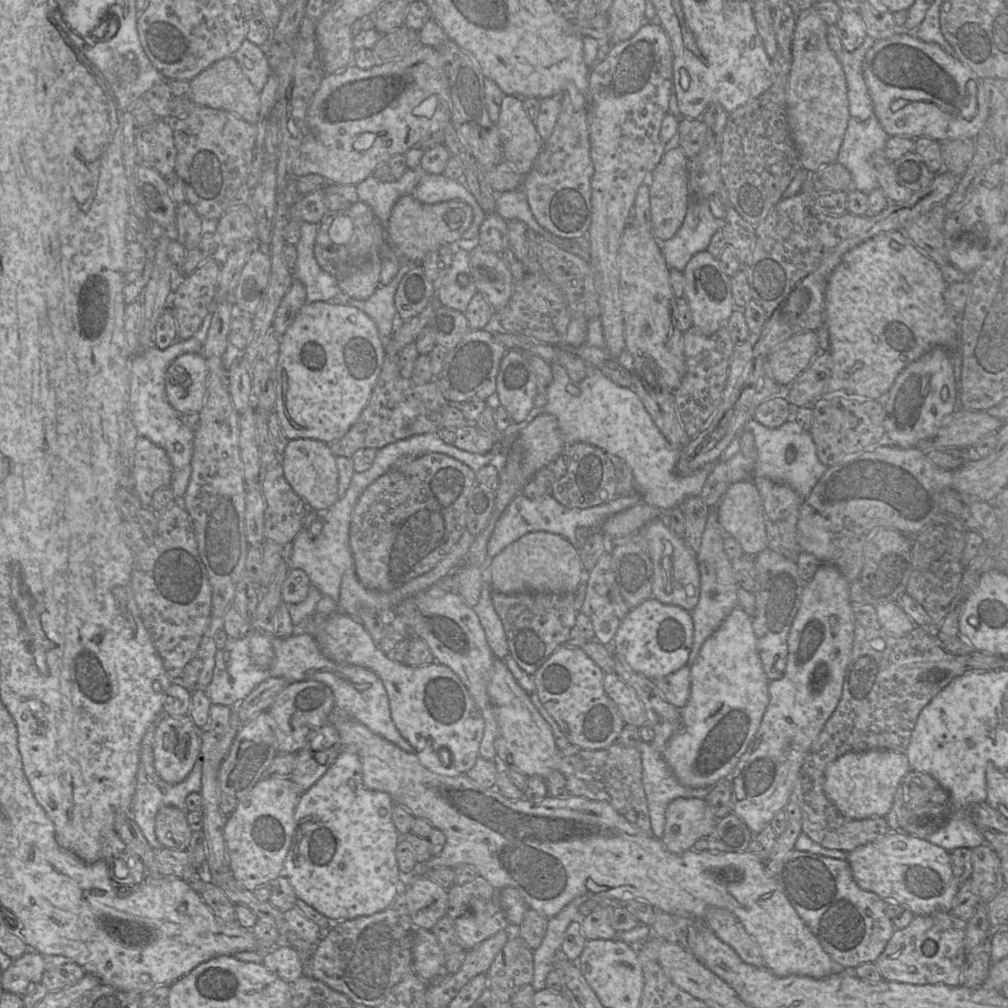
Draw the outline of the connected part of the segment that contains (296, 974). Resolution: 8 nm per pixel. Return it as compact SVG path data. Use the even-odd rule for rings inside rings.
M282 946L267 952L263 965L289 984L304 975L304 962L292 946Z

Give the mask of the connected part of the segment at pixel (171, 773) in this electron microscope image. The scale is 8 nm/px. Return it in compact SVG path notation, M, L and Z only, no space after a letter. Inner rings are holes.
M165 716L155 729L153 739L154 767L157 774L167 783L182 782L191 772L201 752L201 730L192 719Z

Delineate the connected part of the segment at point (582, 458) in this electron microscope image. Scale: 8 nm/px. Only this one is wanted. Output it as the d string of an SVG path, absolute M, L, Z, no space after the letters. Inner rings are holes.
M576 442L565 446L569 458L565 474L550 486L551 495L569 508L589 508L611 501L616 496L616 478L609 455L595 446Z

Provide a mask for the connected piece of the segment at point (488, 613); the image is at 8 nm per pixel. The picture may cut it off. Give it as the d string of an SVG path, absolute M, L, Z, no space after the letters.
M486 582L482 588L479 601L473 607L473 610L478 616L493 655L495 658L503 659L509 654L509 647L502 622L492 603L491 591L492 587Z

